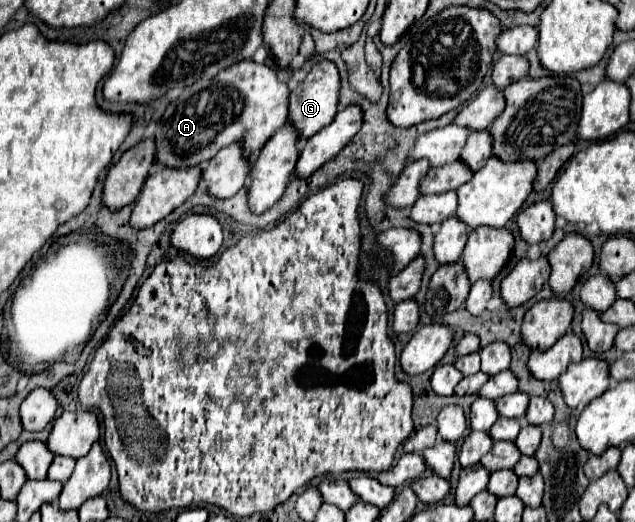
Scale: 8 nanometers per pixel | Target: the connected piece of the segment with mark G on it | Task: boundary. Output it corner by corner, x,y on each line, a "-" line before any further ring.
322,60
312,66
308,72
304,84
300,82
294,90
290,90
288,98
288,124
294,126
300,142
306,142
310,136
314,136
318,130
328,126
338,110
338,90
340,90
340,78
338,70
332,62

